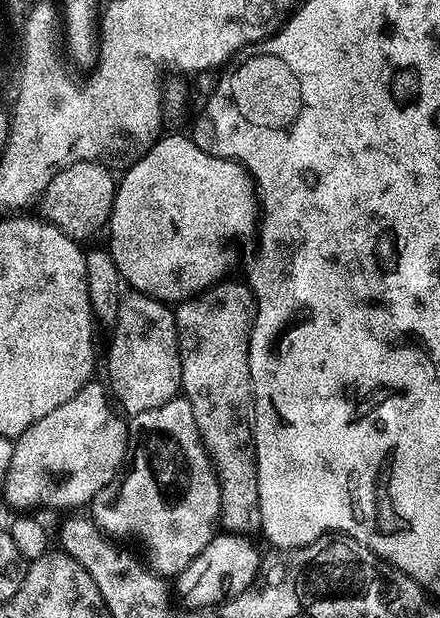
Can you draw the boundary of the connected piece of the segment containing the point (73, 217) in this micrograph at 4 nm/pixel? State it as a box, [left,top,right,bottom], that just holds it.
[41,159,116,241]

